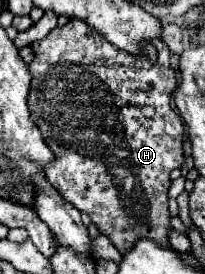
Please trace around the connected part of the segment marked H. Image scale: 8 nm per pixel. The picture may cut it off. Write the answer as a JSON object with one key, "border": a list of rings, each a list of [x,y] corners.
{"border":[[[75,17],[67,25],[55,27],[45,39],[29,45],[35,55],[29,63],[31,89],[27,103],[31,121],[39,127],[47,147],[55,155],[55,161],[45,167],[47,181],[65,201],[87,213],[119,253],[133,249],[133,241],[137,239],[153,239],[169,247],[165,231],[165,225],[169,225],[169,173],[183,164],[183,123],[171,107],[171,93],[177,89],[175,71],[167,63],[171,51],[161,39],[155,39],[153,45],[159,53],[157,61],[125,53]]]}

